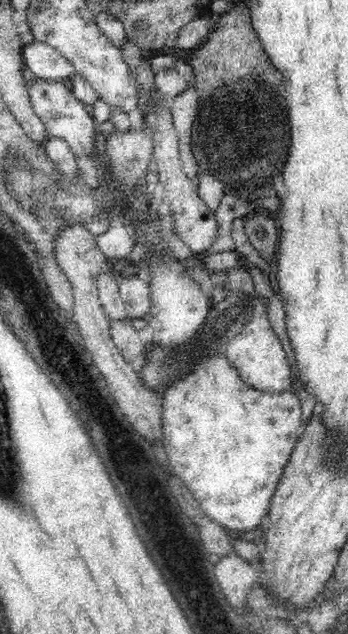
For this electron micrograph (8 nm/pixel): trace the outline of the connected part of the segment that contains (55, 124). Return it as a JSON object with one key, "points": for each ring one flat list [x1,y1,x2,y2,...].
{"points":[[34,76,29,89,30,102,34,112,42,119,47,131,52,137,66,142,67,148,74,153,76,158,82,158,80,154,92,152,96,156,96,142,94,138,94,125,90,107,80,102,72,91,63,82,47,82]]}

